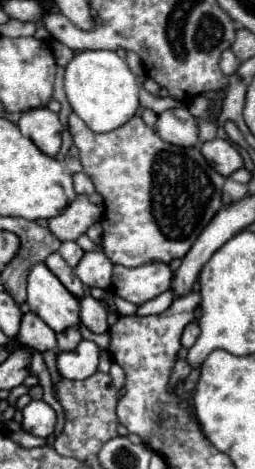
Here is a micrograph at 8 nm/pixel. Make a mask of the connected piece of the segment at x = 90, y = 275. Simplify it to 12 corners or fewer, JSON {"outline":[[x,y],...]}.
{"outline":[[85,252],[75,274],[89,288],[111,286],[113,262]]}

